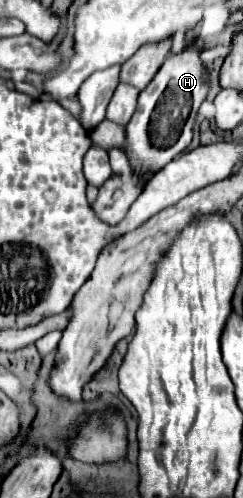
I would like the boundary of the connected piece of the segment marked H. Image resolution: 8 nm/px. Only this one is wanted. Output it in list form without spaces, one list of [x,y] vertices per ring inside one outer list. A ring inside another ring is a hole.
[[[192,42],[180,54],[168,56],[154,80],[140,92],[138,108],[132,120],[126,124],[126,152],[130,162],[140,172],[158,172],[174,156],[182,154],[192,142],[192,126],[200,104],[204,102],[210,90],[208,70],[200,60],[200,46]],[[178,114],[172,122],[170,116]],[[166,128],[172,128],[172,134],[166,134]],[[156,136],[162,136],[162,144],[156,142]]]

